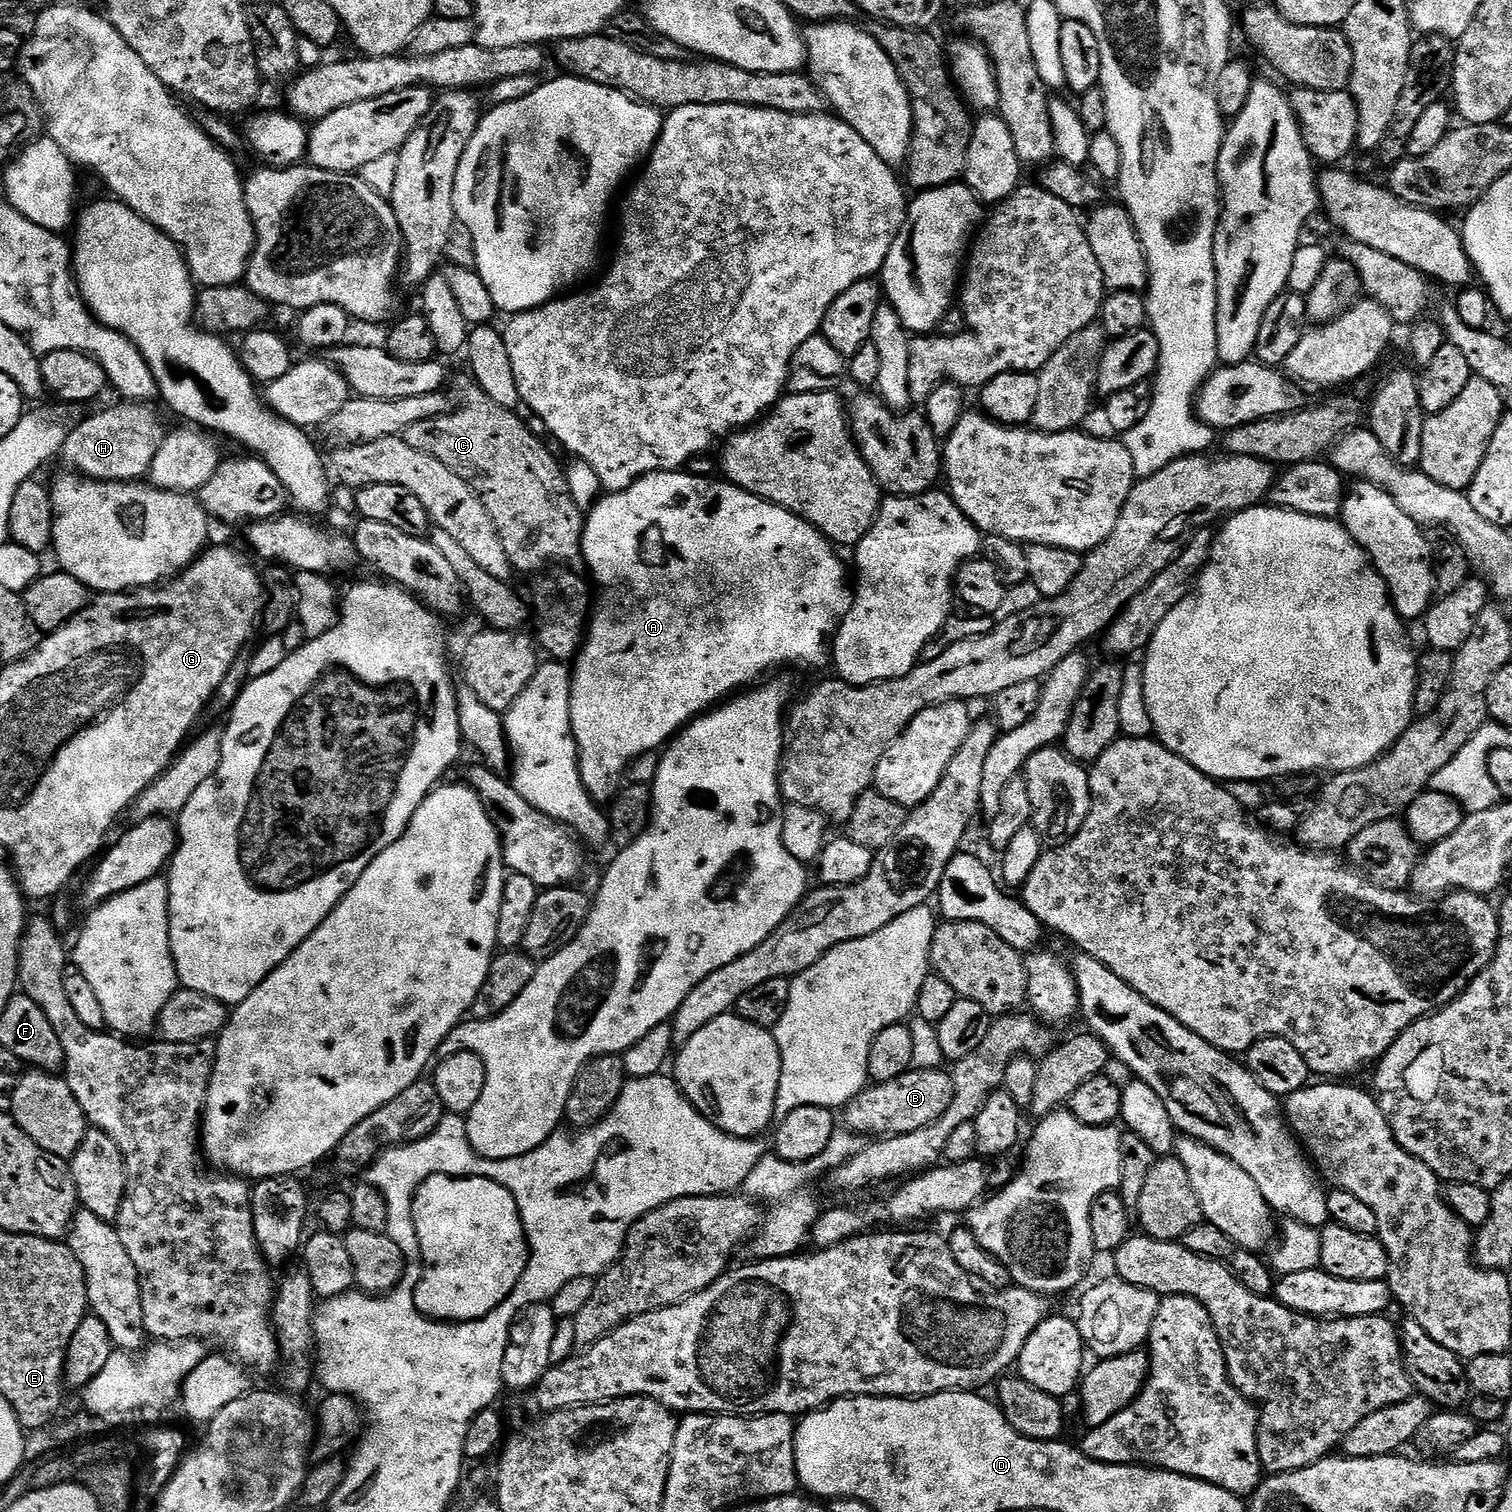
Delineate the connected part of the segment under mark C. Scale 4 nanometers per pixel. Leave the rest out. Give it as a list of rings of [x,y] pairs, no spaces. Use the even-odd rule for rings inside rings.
[[[469,383],[464,392],[464,401],[450,414],[430,418],[426,422],[414,422],[410,430],[402,434],[402,438],[414,450],[425,452],[428,456],[438,458],[442,466],[450,466],[462,482],[466,482],[476,492],[476,497],[486,506],[486,514],[494,522],[498,530],[498,538],[502,538],[502,547],[506,549],[506,558],[510,558],[513,569],[517,573],[532,572],[540,574],[549,567],[553,560],[556,566],[572,566],[575,560],[581,559],[582,538],[584,537],[585,513],[580,513],[576,500],[572,497],[572,488],[556,461],[556,456],[516,417],[511,408],[498,406],[476,383]]]

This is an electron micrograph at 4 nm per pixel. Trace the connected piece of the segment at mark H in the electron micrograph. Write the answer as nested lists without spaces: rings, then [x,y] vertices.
[[[119,402],[113,408],[105,412],[96,412],[85,415],[79,424],[69,431],[62,460],[69,464],[69,469],[75,470],[79,475],[86,476],[90,480],[101,482],[136,482],[147,477],[152,471],[154,454],[162,446],[166,435],[166,428],[160,425],[160,420],[151,412],[149,405],[144,402]]]

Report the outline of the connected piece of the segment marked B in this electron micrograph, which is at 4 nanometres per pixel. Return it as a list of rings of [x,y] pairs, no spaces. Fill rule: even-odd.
[[[943,1067],[912,1068],[897,1080],[881,1084],[873,1083],[858,1093],[843,1109],[842,1124],[847,1131],[865,1138],[901,1136],[914,1130],[922,1130],[922,1126],[930,1126],[930,1122],[938,1122],[938,1118],[942,1118],[942,1114],[950,1110],[950,1102],[954,1102],[951,1071]]]

